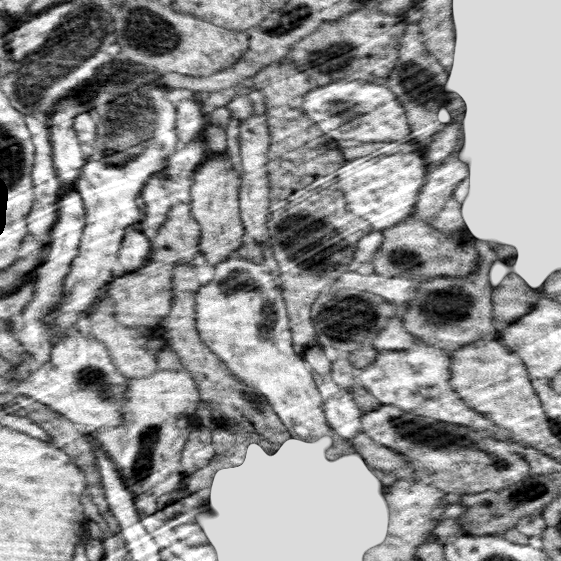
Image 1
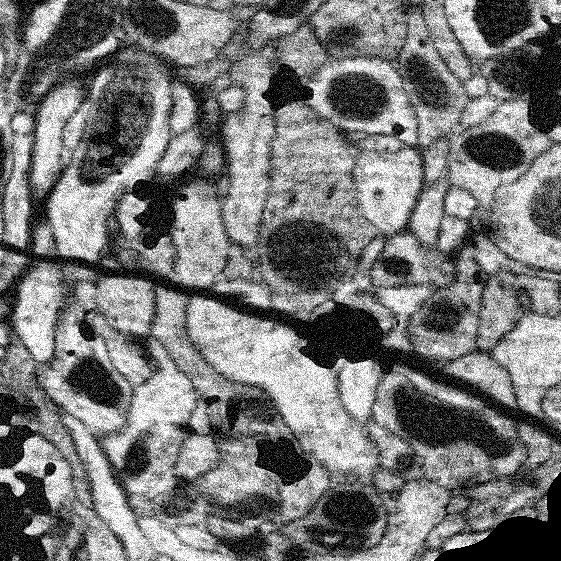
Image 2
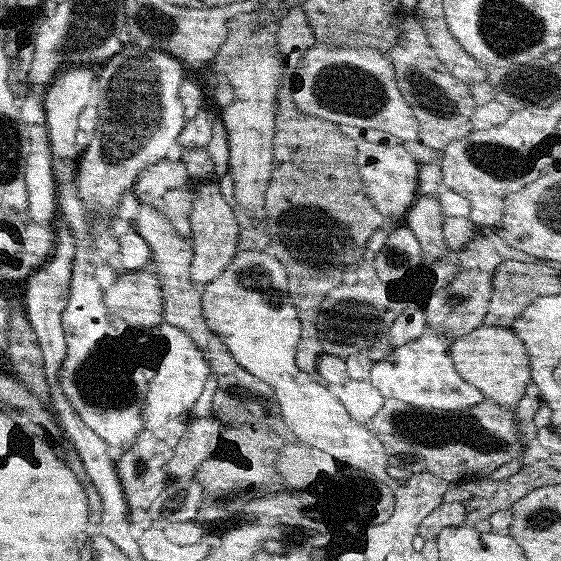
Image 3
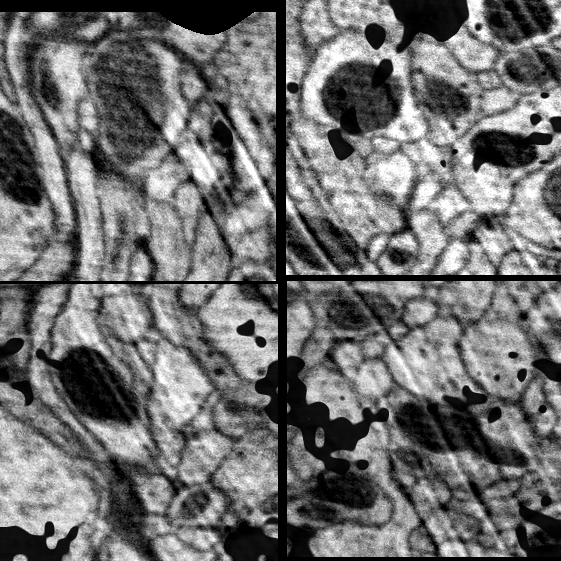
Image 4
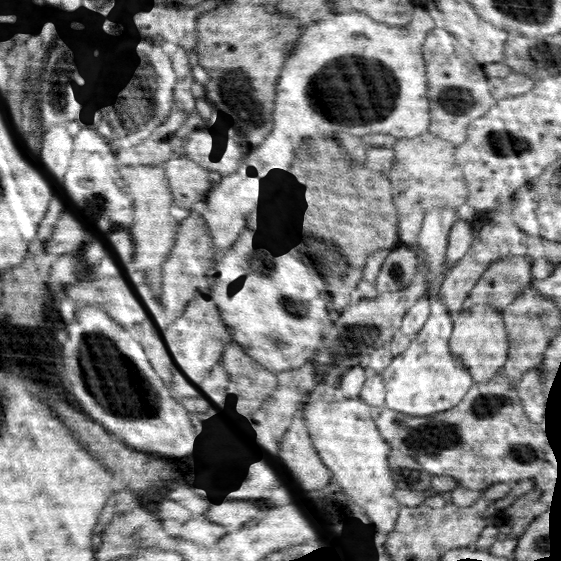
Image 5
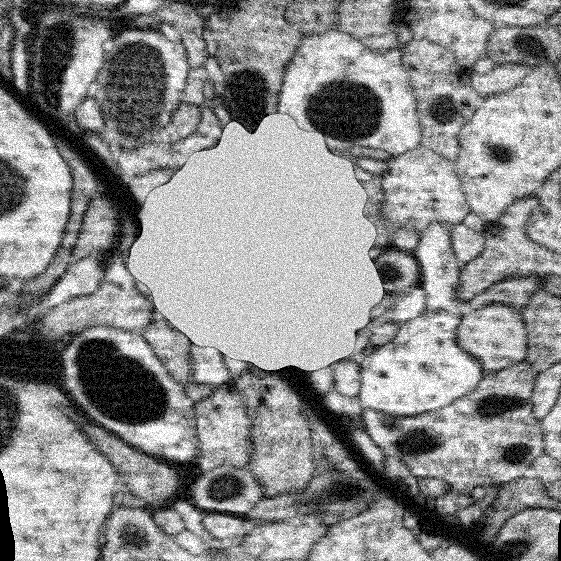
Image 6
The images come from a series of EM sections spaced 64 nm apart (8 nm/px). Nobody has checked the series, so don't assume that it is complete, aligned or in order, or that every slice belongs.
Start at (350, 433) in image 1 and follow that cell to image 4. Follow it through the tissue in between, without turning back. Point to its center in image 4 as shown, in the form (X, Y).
(373, 378)

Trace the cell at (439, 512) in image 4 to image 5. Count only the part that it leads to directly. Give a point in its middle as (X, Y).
(421, 537)

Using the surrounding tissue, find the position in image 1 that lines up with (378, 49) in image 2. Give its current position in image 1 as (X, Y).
(367, 69)

